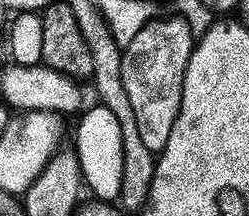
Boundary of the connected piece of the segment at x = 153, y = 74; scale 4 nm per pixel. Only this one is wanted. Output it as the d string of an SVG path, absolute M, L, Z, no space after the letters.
M157 16L137 33L129 46L124 47L121 55L123 88L127 88L127 97L131 99L131 108L135 111L135 121L143 145L149 148L154 156L160 154L167 144L171 127L175 124L175 116L179 116L183 80L194 45L193 27L182 17Z

